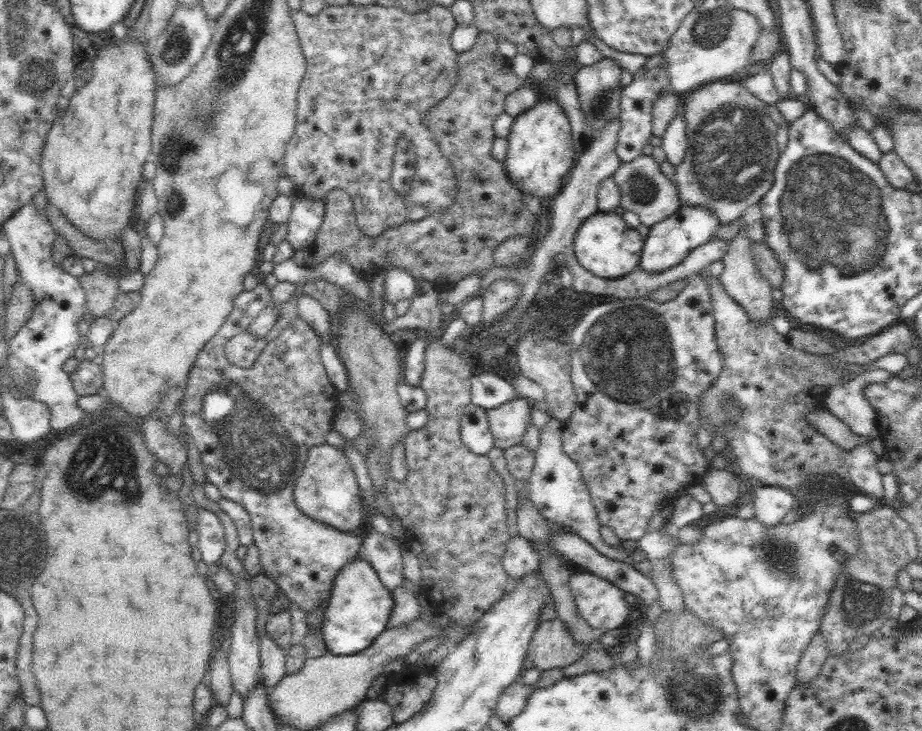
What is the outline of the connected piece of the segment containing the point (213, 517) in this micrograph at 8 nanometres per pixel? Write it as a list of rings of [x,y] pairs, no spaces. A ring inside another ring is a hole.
[[[201,507],[197,510],[199,520],[195,530],[198,530],[198,550],[204,563],[216,565],[226,548],[224,527],[216,513]]]

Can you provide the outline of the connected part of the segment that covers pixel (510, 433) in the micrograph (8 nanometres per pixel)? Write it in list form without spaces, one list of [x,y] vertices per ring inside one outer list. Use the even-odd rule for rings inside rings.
[[[518,396],[497,408],[486,409],[485,412],[496,447],[506,450],[512,445],[521,444],[532,422],[528,399]]]

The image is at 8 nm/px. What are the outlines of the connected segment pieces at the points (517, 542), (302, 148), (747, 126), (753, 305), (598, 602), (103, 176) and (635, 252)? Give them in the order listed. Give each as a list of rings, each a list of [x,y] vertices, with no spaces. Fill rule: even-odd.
[[[522,535],[510,539],[504,558],[502,558],[502,565],[504,565],[510,581],[518,580],[526,573],[536,571],[538,564],[540,564],[540,553],[532,545],[532,541]]]
[[[349,2],[344,6],[327,5],[317,16],[309,16],[306,12],[296,11],[293,12],[292,19],[294,27],[296,27],[296,33],[298,33],[298,39],[300,39],[300,47],[302,47],[304,59],[306,59],[306,72],[300,83],[297,94],[296,128],[294,135],[292,135],[292,138],[286,143],[284,155],[284,173],[285,176],[290,178],[294,183],[297,194],[323,200],[326,198],[326,195],[334,189],[348,192],[350,198],[352,198],[353,210],[357,218],[358,228],[367,235],[374,237],[382,234],[384,230],[389,227],[398,227],[398,225],[404,223],[404,221],[422,219],[426,216],[432,216],[432,214],[436,214],[436,212],[438,212],[438,214],[448,212],[448,208],[456,202],[456,190],[458,189],[456,188],[456,173],[454,173],[454,167],[448,162],[448,159],[442,155],[442,151],[440,151],[440,147],[438,147],[435,136],[433,136],[433,133],[428,129],[428,125],[426,125],[426,121],[424,120],[426,120],[428,112],[430,112],[440,100],[444,100],[446,96],[452,94],[452,87],[456,86],[458,78],[460,78],[460,54],[452,48],[450,42],[450,35],[457,23],[449,8],[436,4],[436,6],[429,11],[412,14],[397,6],[393,10],[390,10],[376,3],[364,7],[355,6]],[[400,139],[407,139],[409,143],[412,144],[412,150],[416,152],[416,160],[418,160],[414,171],[414,177],[412,177],[412,182],[409,185],[410,189],[408,189],[406,195],[398,193],[398,191],[392,187],[391,183],[392,160],[394,160],[394,152],[396,152],[396,143],[398,143]]]
[[[741,77],[701,85],[686,101],[682,101],[682,105],[689,144],[684,161],[676,167],[674,174],[678,196],[686,206],[708,208],[721,224],[734,222],[741,218],[746,208],[760,202],[772,186],[780,153],[776,141],[778,125],[768,114],[766,102],[748,92]]]
[[[745,225],[740,226],[736,237],[729,240],[730,245],[726,247],[726,255],[723,258],[724,269],[719,276],[719,279],[724,286],[724,290],[736,300],[737,303],[742,305],[742,308],[746,309],[750,321],[754,321],[756,324],[764,324],[768,317],[772,318],[772,290],[768,279],[760,273],[756,261],[754,261],[754,255],[750,251],[750,246],[753,244],[753,240],[746,236]]]
[[[590,571],[572,574],[569,585],[570,592],[574,595],[576,607],[578,607],[578,613],[588,622],[597,640],[608,630],[622,627],[626,623],[626,620],[629,618],[630,605],[624,599],[626,592],[620,587]]]
[[[128,28],[126,37],[116,40],[108,40],[108,44],[102,48],[98,48],[96,60],[90,60],[89,74],[86,80],[77,86],[72,98],[66,101],[66,109],[64,115],[57,116],[52,123],[52,128],[49,130],[44,148],[42,150],[42,160],[40,162],[41,172],[43,173],[44,190],[46,191],[47,199],[50,203],[58,206],[62,215],[66,216],[70,222],[74,223],[84,235],[96,239],[96,241],[118,241],[122,242],[122,233],[124,227],[130,222],[132,216],[132,208],[138,204],[138,189],[142,186],[143,166],[144,163],[151,160],[148,158],[152,142],[150,142],[150,128],[152,128],[152,112],[154,112],[154,98],[156,98],[156,74],[152,68],[152,62],[146,51],[146,44],[140,39],[132,37]]]
[[[598,211],[590,215],[574,237],[574,252],[580,264],[599,277],[615,279],[638,268],[644,248],[644,238],[635,228],[628,226],[616,211]]]

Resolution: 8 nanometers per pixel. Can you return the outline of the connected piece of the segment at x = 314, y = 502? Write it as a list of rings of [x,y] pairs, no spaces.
[[[326,442],[314,445],[308,451],[302,474],[296,480],[293,497],[297,507],[306,516],[330,524],[342,532],[355,531],[362,524],[362,516],[366,514],[366,504],[348,455],[343,449],[328,445]]]

